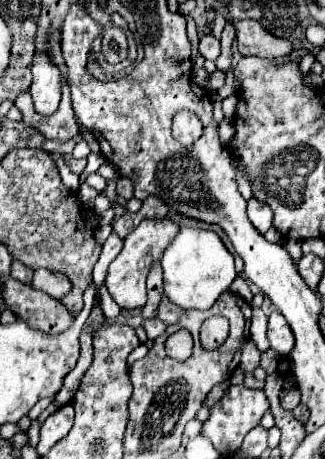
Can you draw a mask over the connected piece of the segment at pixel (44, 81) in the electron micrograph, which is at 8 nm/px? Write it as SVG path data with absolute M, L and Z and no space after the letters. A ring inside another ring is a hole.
M35 52L33 58L33 84L29 92L35 102L35 110L43 116L53 114L61 102L61 70L55 66L49 52Z

